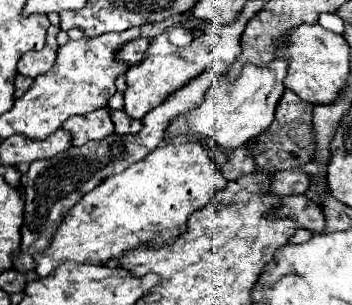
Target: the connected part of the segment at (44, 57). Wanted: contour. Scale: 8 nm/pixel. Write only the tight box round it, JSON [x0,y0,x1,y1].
[17,26,59,78]

